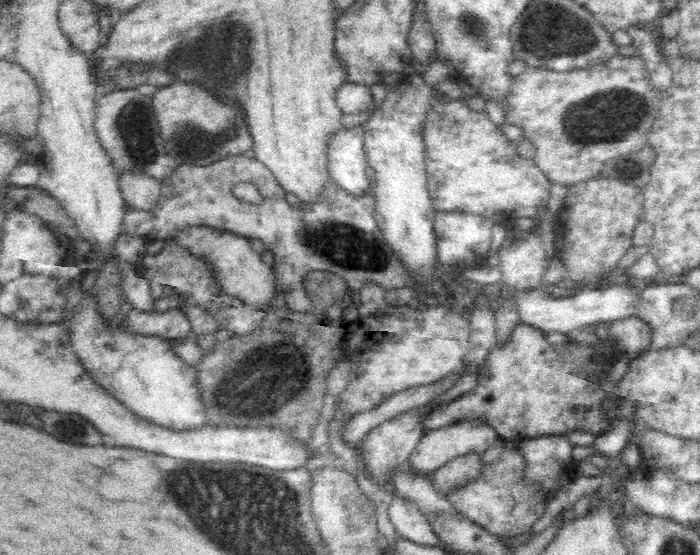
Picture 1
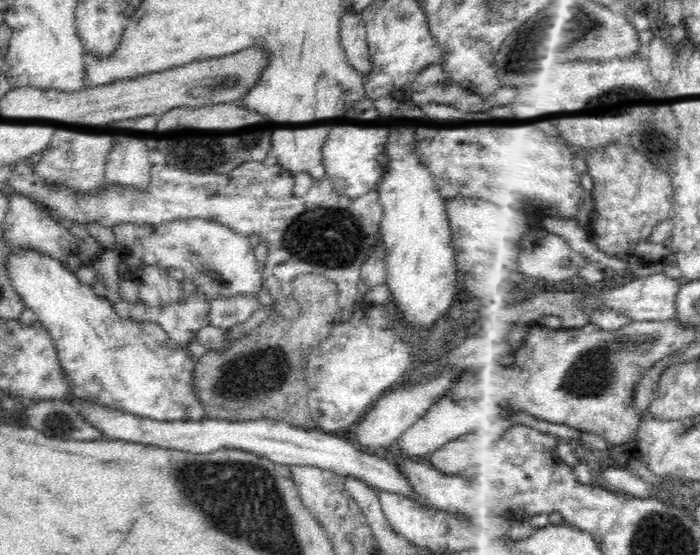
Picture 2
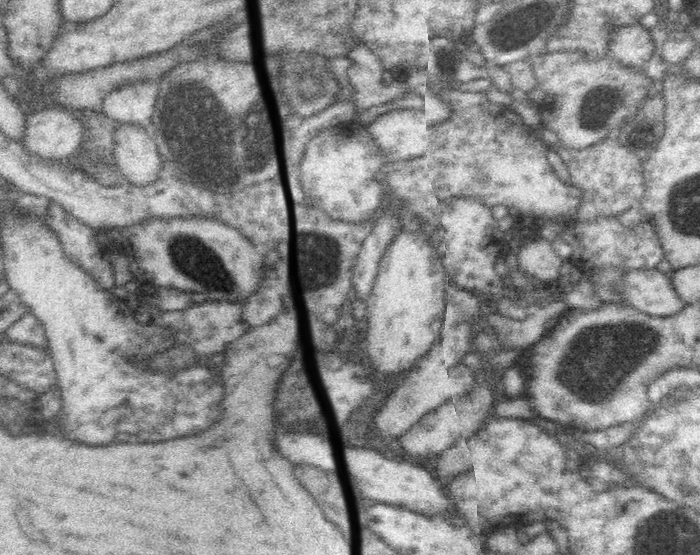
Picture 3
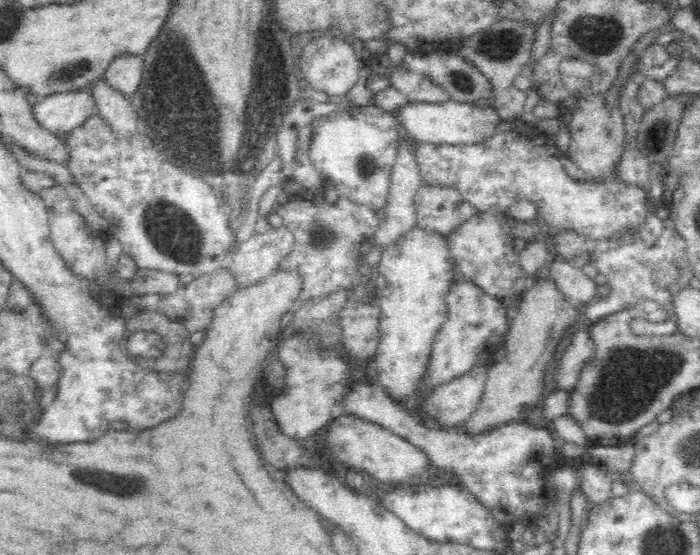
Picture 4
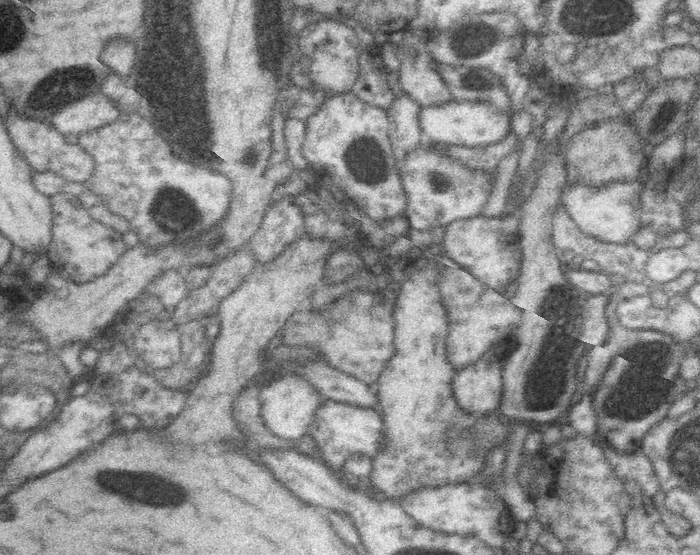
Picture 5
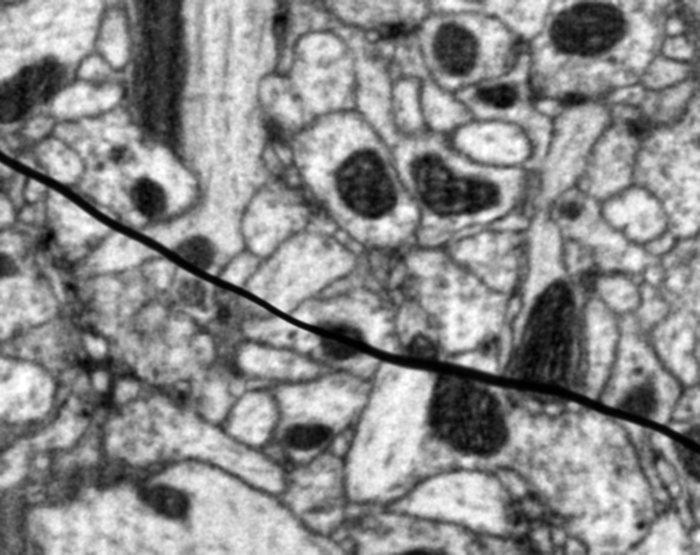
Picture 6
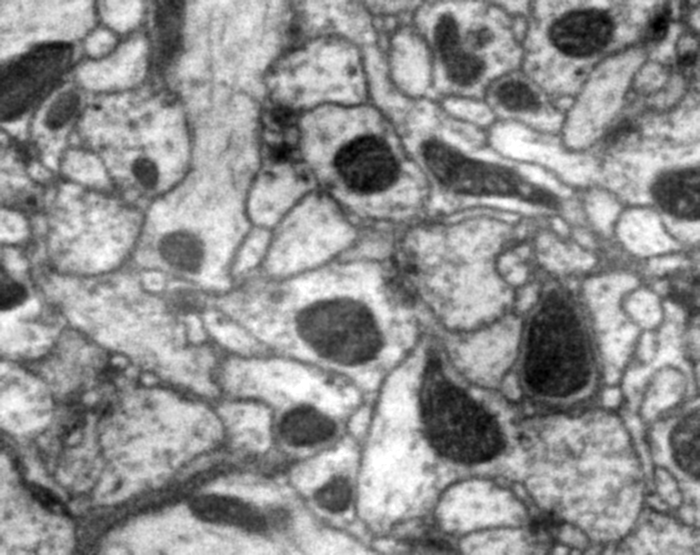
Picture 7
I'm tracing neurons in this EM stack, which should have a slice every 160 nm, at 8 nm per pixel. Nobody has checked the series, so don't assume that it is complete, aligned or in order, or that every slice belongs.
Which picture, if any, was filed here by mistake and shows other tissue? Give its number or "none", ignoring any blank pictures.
none

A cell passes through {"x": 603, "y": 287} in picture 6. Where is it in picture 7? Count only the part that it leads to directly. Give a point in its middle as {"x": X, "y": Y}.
{"x": 646, "y": 307}

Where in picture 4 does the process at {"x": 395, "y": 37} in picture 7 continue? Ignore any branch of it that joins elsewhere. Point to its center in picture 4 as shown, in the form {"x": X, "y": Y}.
{"x": 400, "y": 215}

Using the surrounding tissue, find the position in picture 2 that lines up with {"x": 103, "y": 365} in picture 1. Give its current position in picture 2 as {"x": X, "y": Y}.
{"x": 97, "y": 365}

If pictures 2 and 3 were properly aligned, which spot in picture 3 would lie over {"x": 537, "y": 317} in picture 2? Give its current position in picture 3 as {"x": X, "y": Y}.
{"x": 518, "y": 316}

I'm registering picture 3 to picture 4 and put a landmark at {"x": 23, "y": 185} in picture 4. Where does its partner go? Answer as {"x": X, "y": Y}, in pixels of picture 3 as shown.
{"x": 36, "y": 197}

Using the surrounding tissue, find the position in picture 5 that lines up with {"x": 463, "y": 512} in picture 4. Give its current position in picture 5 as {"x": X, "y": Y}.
{"x": 461, "y": 511}

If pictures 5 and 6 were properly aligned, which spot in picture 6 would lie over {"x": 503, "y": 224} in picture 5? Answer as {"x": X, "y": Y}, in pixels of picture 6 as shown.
{"x": 510, "y": 234}

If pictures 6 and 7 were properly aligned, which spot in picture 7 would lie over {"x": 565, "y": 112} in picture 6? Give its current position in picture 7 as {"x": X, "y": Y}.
{"x": 564, "y": 114}

